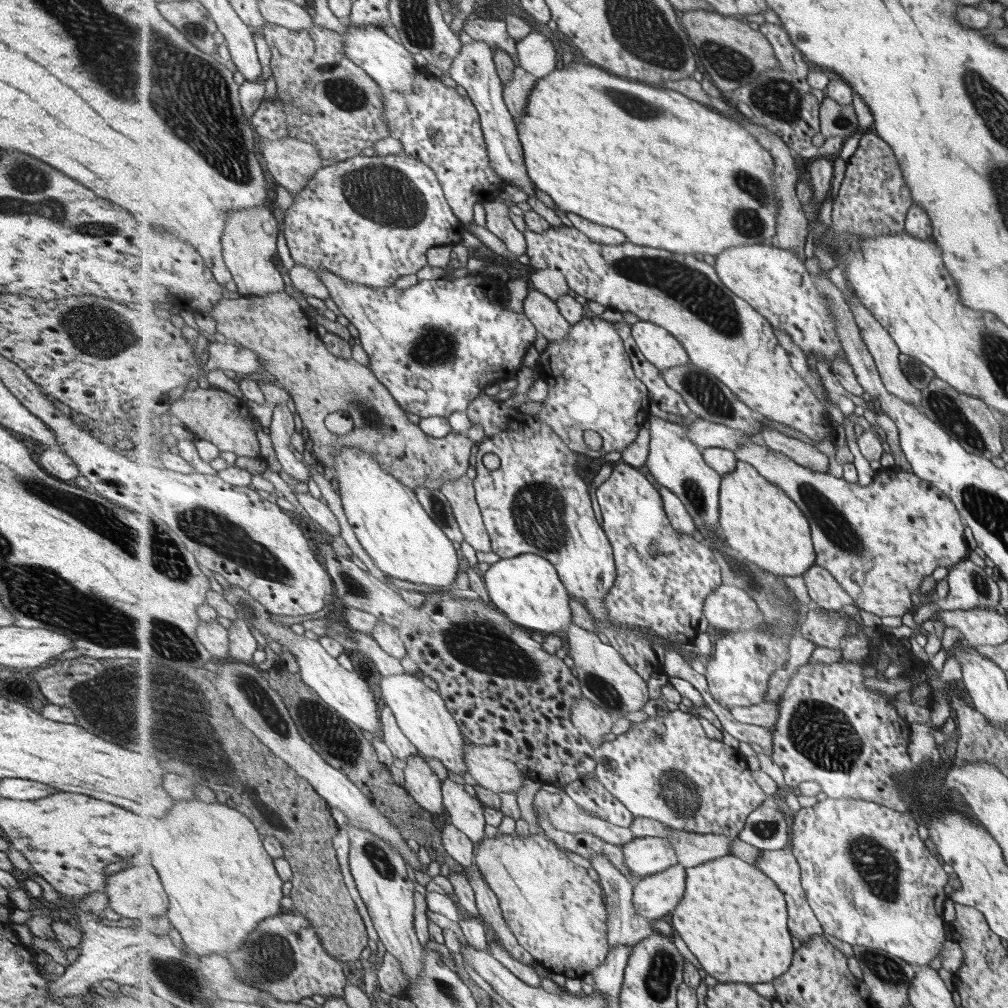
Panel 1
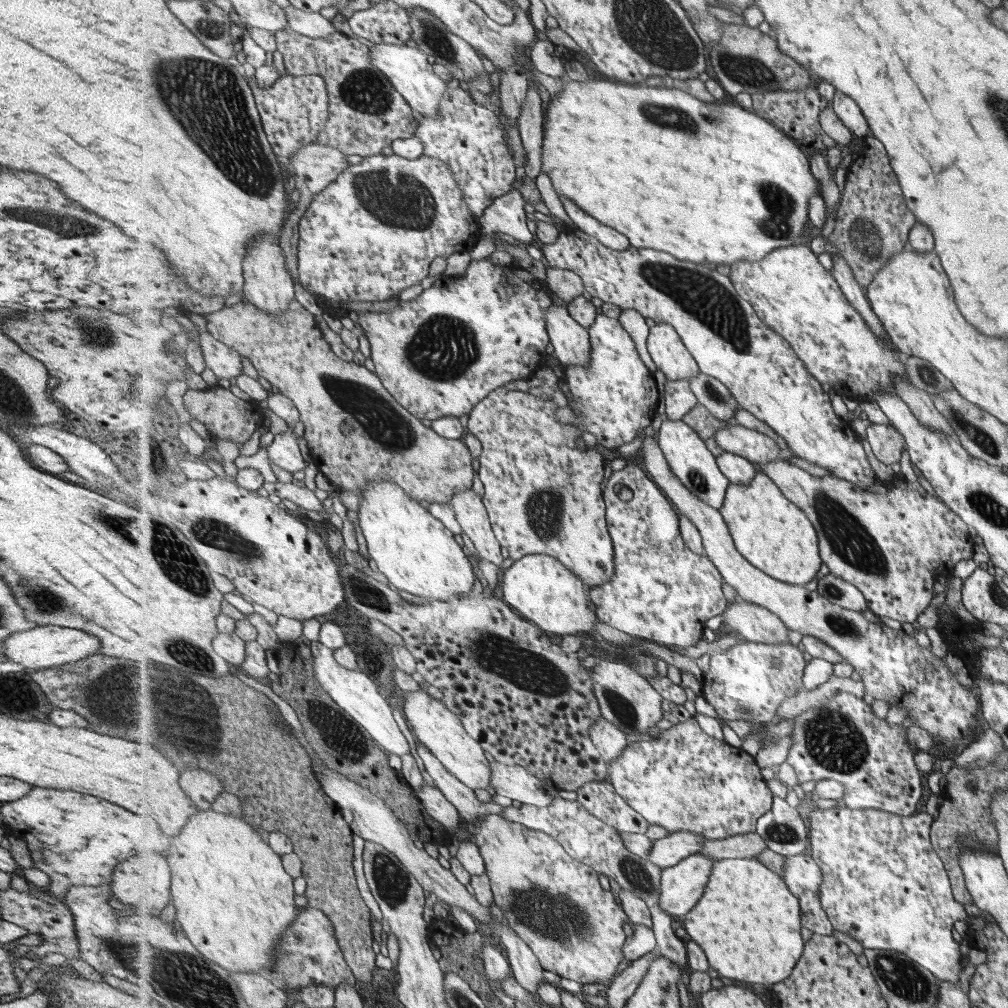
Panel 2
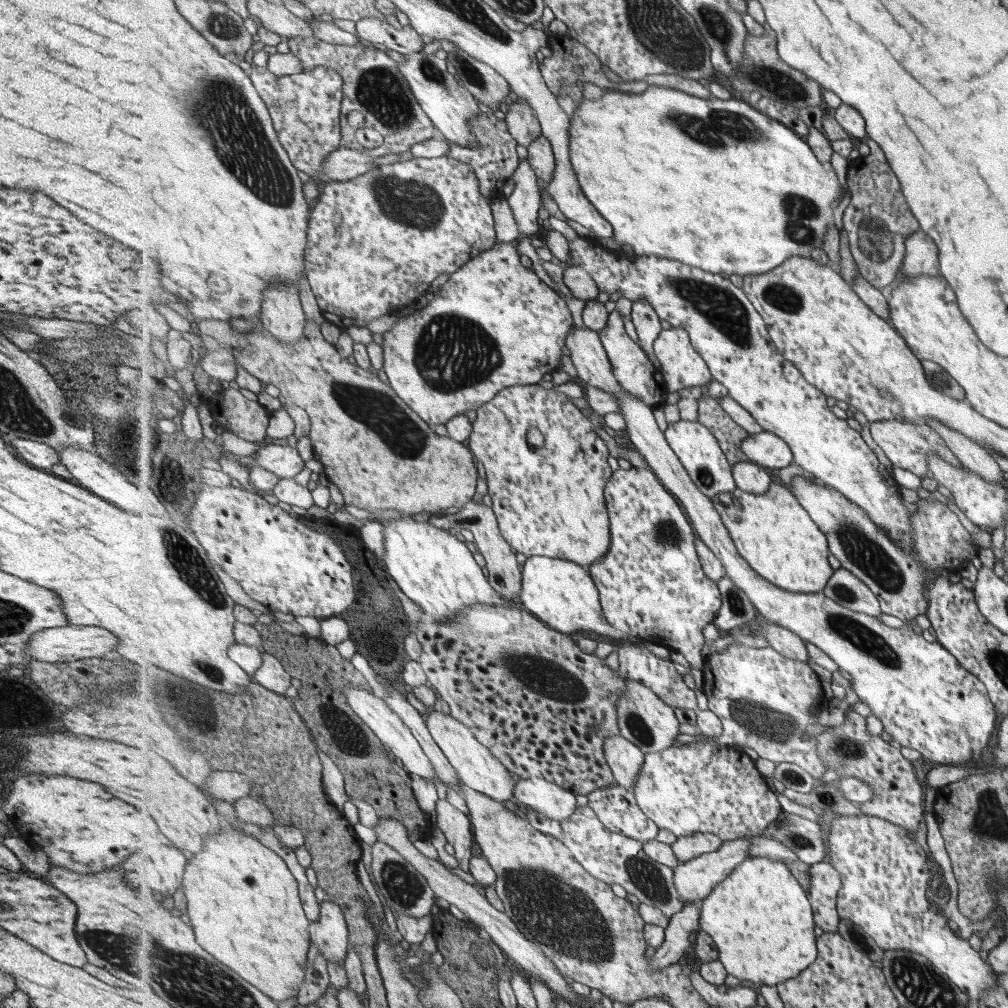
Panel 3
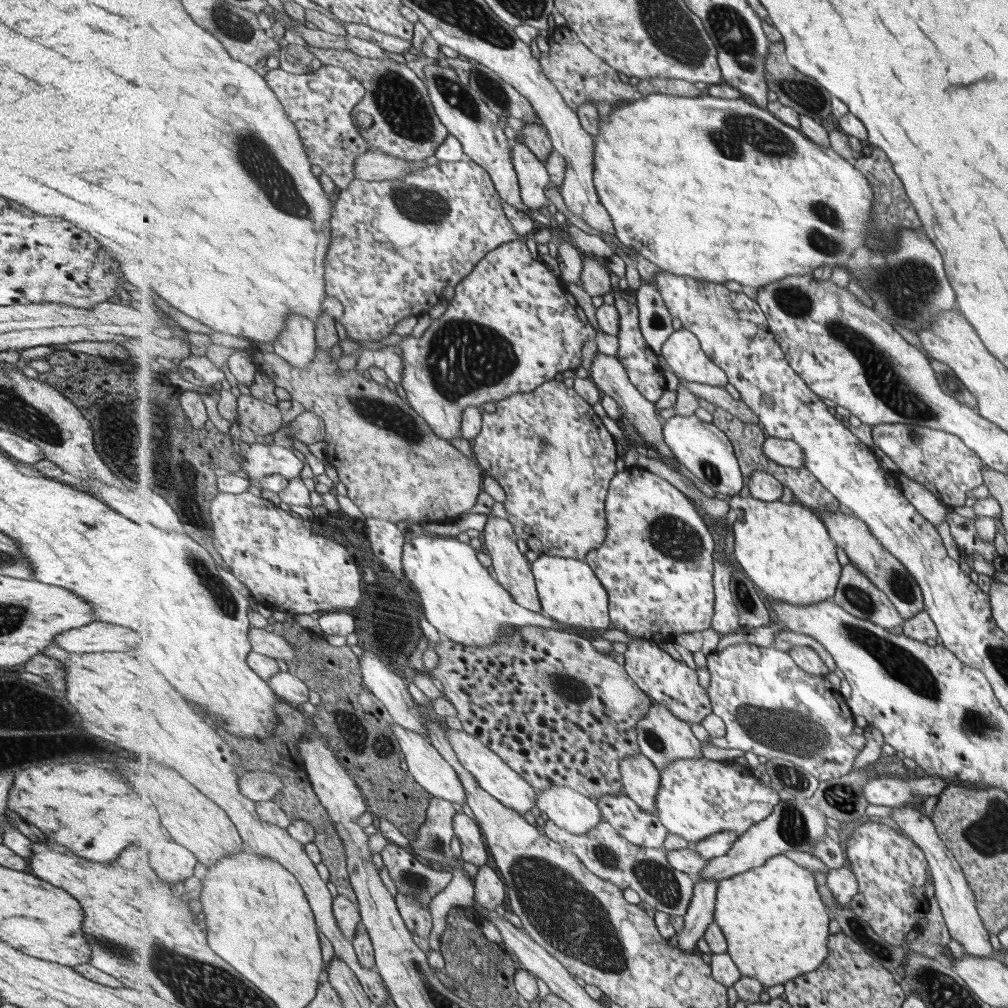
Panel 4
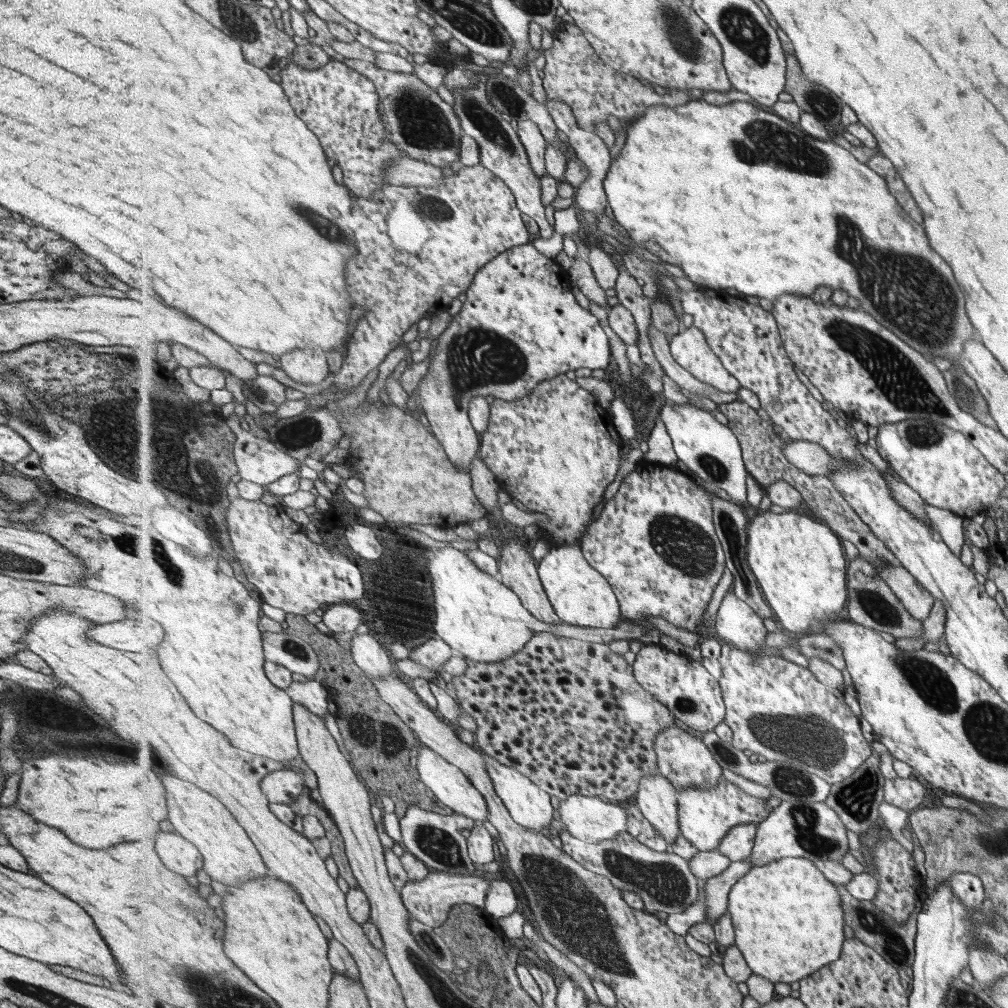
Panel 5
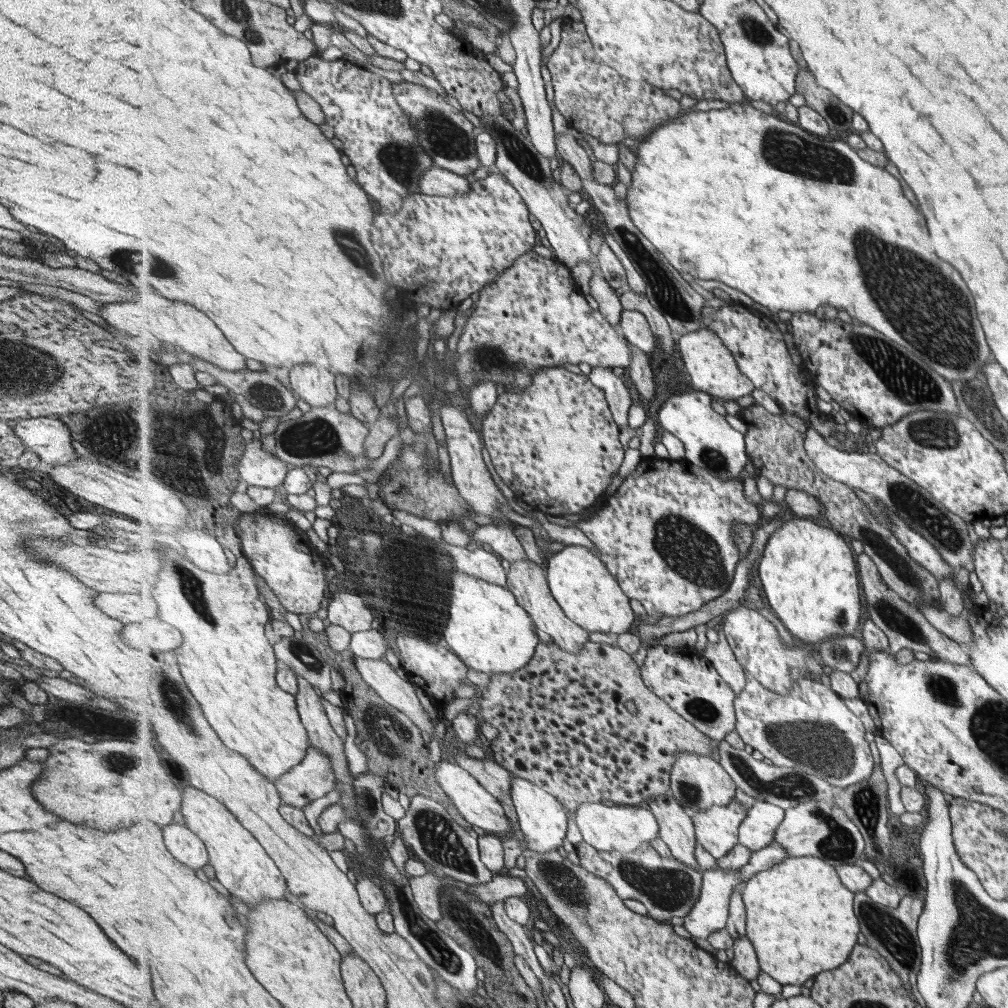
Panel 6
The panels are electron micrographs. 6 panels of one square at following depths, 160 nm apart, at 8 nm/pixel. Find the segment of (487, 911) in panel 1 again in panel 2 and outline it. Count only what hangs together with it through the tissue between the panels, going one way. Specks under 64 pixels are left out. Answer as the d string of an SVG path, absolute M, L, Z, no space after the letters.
M494 902L489 908L494 914L493 933L497 934L500 942L504 944L507 950L513 977L517 982L532 992L534 996L540 996L540 984L545 981L545 970L539 962L538 956L534 950L523 940L514 928L506 921L502 908Z

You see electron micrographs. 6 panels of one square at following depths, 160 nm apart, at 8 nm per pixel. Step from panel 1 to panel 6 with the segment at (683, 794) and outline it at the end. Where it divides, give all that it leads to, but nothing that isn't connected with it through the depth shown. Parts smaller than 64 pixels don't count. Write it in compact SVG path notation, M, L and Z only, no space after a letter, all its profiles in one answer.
M734 799L727 806L712 806L692 816L697 840L715 858L725 858L739 843L739 829L747 819L749 809Z

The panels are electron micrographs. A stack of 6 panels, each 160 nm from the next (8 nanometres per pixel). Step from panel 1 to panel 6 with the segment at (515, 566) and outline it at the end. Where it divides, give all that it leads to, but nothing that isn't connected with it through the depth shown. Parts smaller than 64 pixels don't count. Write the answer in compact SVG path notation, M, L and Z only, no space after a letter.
M566 545L559 552L546 557L547 576L553 596L566 615L589 632L620 635L632 630L638 622L631 608L630 597L613 576L607 565L590 548Z

